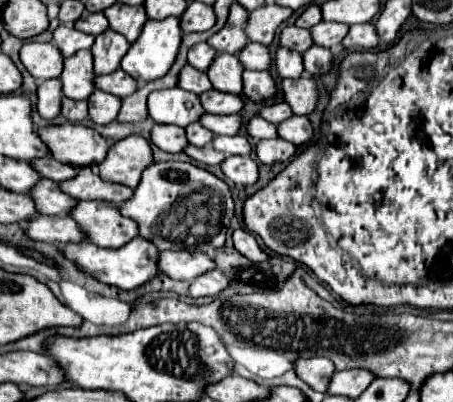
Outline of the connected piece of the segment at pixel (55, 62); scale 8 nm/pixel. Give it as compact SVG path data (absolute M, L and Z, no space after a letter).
M28 41L20 51L20 59L28 73L38 81L60 77L64 69L64 57L60 49L54 47L54 43Z

